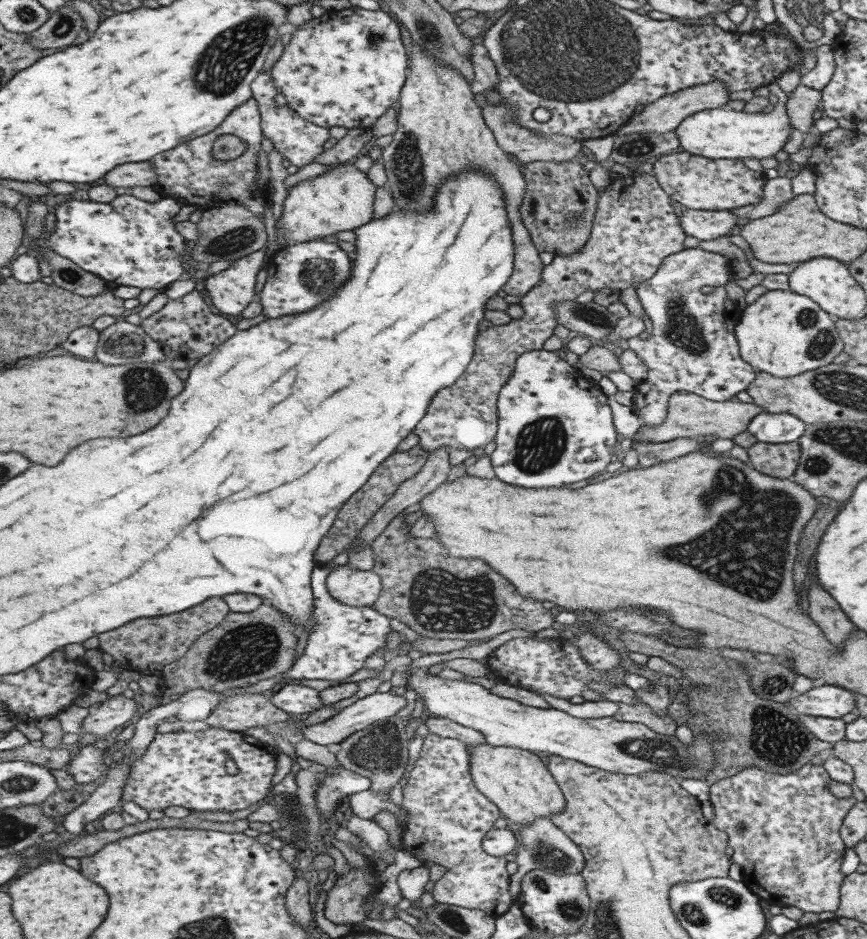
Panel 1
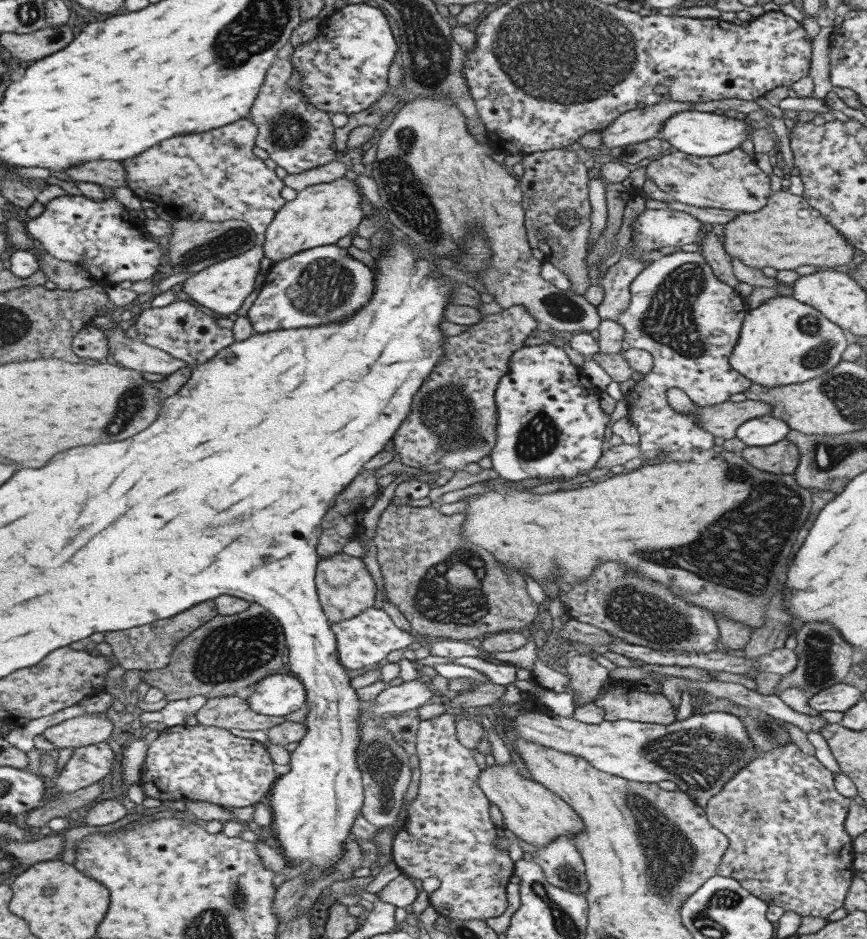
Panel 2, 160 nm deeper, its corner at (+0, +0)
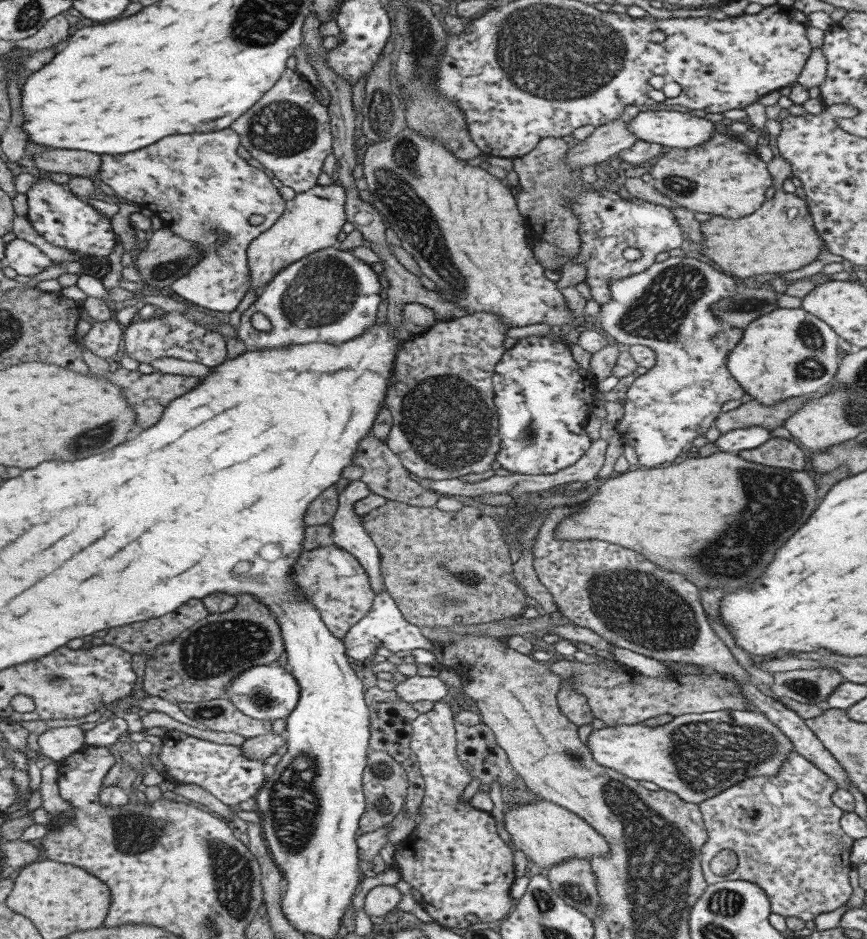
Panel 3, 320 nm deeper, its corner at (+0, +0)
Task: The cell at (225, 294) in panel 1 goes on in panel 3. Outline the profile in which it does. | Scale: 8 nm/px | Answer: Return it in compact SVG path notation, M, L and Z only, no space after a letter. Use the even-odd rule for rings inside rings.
M228 128L223 130L217 130L215 132L207 132L207 134L191 134L191 136L169 136L149 148L141 148L141 152L129 152L125 156L101 156L103 158L103 166L100 168L100 180L104 181L118 197L132 201L133 203L138 203L139 206L148 209L154 215L159 216L163 221L165 221L165 227L173 229L173 233L177 237L181 237L189 242L192 242L195 248L201 249L203 253L203 258L200 260L199 264L189 268L189 272L185 273L179 280L173 283L173 290L178 293L191 307L207 308L207 310L215 310L215 312L229 313L235 309L237 304L241 302L241 298L248 288L248 244L261 233L267 231L274 223L281 217L283 210L285 209L285 201L281 198L278 188L276 188L271 179L263 173L263 169L257 169L251 167L246 163L245 159L241 159L236 153L235 149L240 145L239 133ZM261 215L263 217L263 222L257 224L257 226L251 226L249 222L250 216Z

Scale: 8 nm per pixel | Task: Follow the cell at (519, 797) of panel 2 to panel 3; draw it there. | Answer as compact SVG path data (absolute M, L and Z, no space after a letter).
M548 800L508 808L503 813L503 823L514 847L539 867L551 867L568 858L584 858L589 861L590 856L608 855L608 844L603 836L569 810Z

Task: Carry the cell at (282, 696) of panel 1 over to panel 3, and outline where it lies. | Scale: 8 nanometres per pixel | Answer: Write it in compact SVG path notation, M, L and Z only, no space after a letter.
M277 664L259 665L241 672L229 682L229 688L225 692L225 698L235 706L243 715L261 721L285 720L295 709L298 702L299 688L293 676Z

